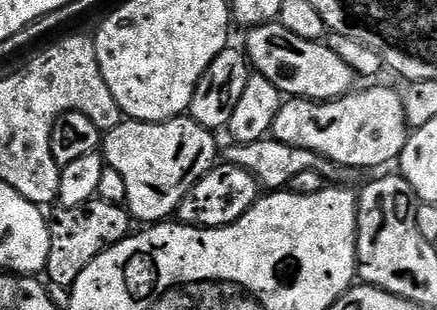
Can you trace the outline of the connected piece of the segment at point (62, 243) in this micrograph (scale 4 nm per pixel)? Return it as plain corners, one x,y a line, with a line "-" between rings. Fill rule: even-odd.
97,198
75,208
59,207
57,211
58,213
51,215
48,220
50,253
44,276
55,289
58,287
69,290
73,288
76,278
80,278
80,274
101,252
107,252
131,235
132,217
122,204
113,204

